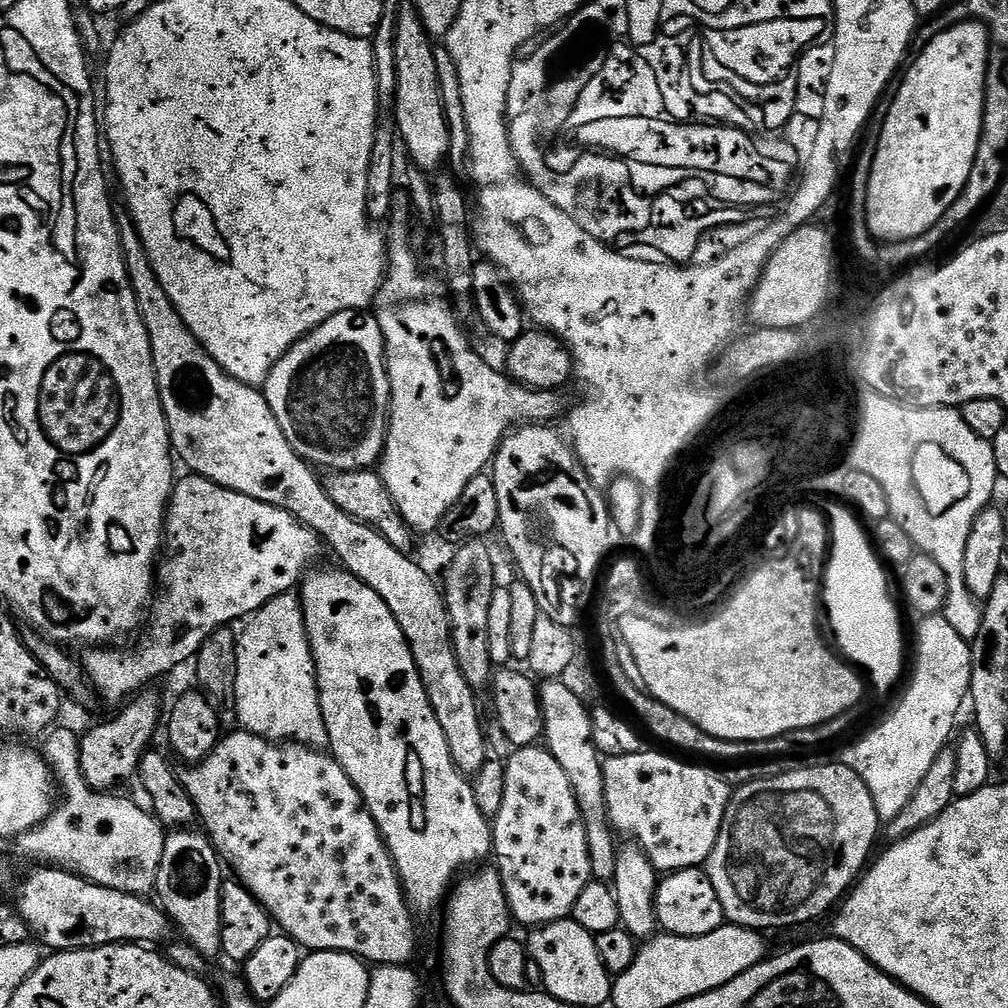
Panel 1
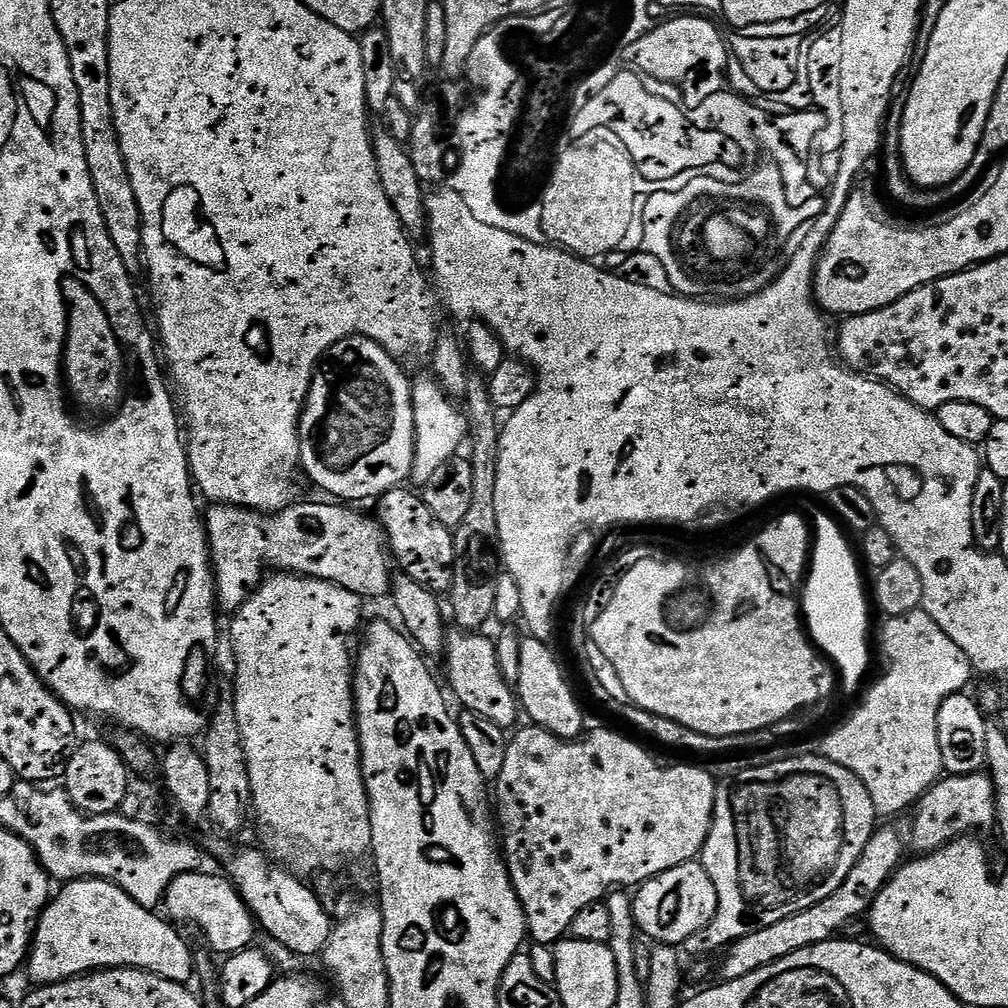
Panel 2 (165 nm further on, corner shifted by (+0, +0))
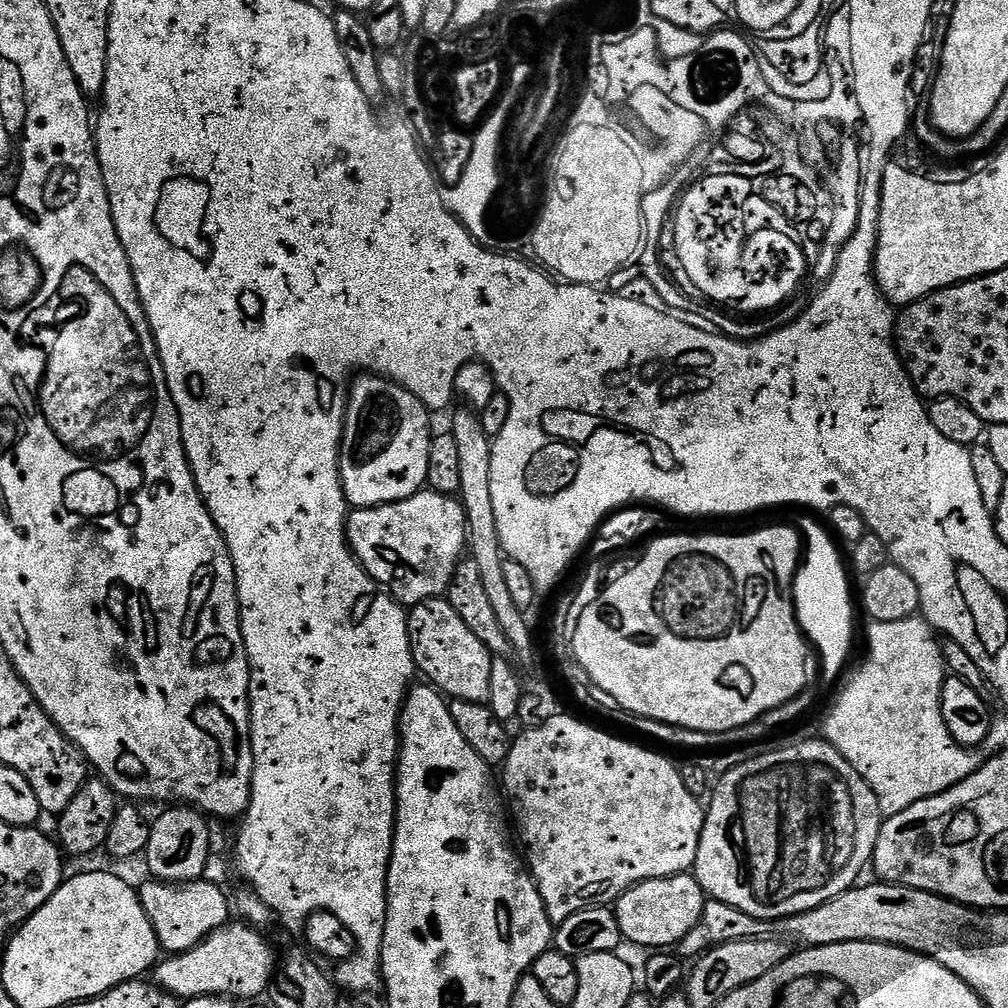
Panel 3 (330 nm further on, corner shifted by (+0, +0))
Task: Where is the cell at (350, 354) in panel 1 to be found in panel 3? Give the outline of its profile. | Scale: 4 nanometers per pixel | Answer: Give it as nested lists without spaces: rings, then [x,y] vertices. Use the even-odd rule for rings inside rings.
[[[360,374],[351,381],[348,407],[344,409],[344,437],[340,440],[340,481],[353,509],[393,504],[410,498],[427,485],[426,466],[430,466],[430,442],[434,435],[433,429],[428,429],[428,416],[429,409],[402,384],[375,374]]]

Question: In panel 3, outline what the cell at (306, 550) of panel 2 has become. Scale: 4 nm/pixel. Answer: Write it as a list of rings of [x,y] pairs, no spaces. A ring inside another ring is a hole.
[[[421,490],[410,498],[377,508],[358,508],[349,511],[348,545],[356,561],[367,570],[370,578],[383,586],[394,599],[405,606],[421,604],[423,600],[440,598],[447,593],[455,578],[456,568],[466,552],[466,514],[456,496],[443,496],[431,490]]]

